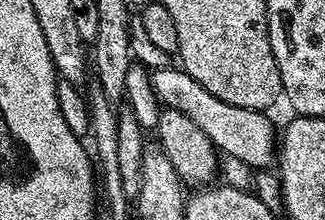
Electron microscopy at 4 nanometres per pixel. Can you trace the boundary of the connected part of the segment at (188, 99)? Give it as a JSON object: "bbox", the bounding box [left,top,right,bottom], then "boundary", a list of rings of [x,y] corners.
{"bbox":[152,65,278,169],"boundary":[[[169,65],[152,71],[152,84],[154,93],[160,99],[164,107],[178,109],[178,113],[186,113],[202,133],[213,145],[217,152],[230,154],[244,161],[251,169],[268,169],[278,159],[278,127],[271,123],[269,117],[262,111],[251,111],[250,109],[238,109],[238,105],[226,105],[226,101],[218,101],[214,93],[206,93],[198,81],[190,77],[179,66]]]}

